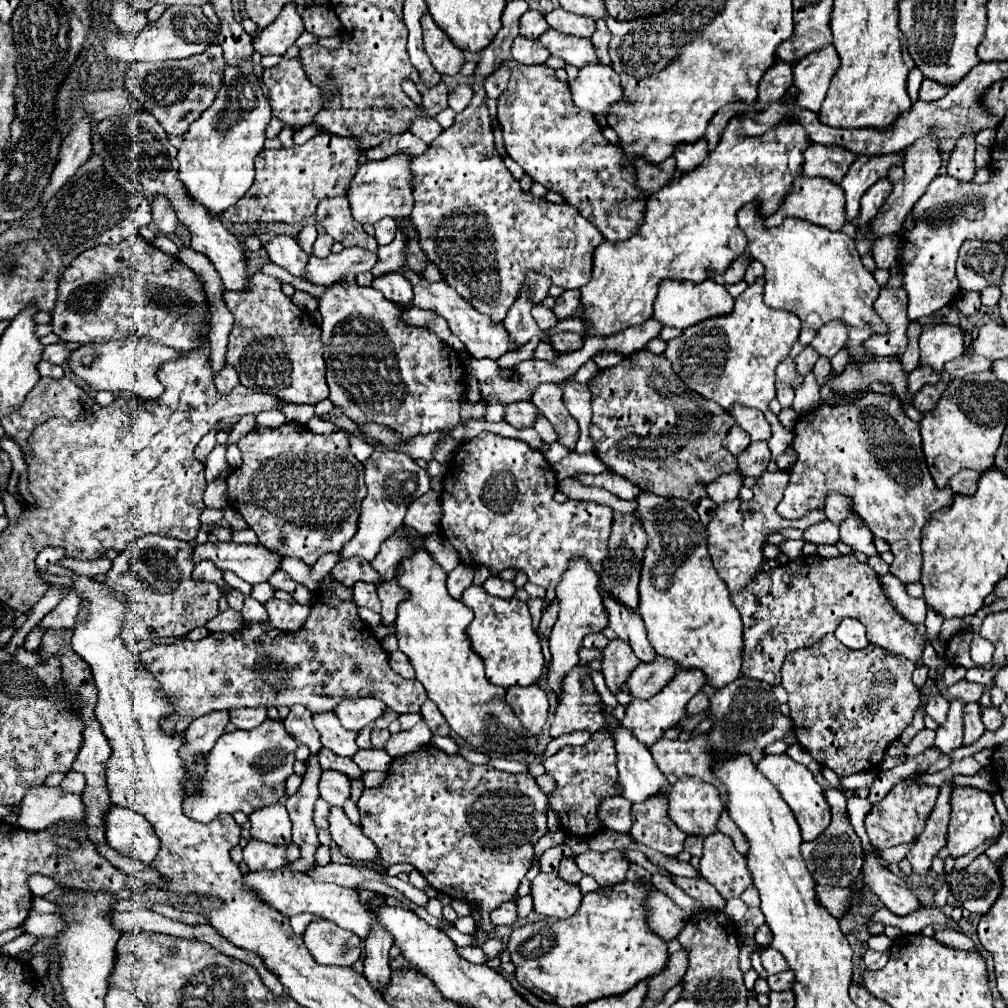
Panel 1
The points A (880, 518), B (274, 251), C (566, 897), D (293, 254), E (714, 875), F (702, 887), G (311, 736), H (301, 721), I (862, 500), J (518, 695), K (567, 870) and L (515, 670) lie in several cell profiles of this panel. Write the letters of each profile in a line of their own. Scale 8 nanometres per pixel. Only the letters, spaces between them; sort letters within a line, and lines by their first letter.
A I
B D
C
E
F
G H
J
K
L

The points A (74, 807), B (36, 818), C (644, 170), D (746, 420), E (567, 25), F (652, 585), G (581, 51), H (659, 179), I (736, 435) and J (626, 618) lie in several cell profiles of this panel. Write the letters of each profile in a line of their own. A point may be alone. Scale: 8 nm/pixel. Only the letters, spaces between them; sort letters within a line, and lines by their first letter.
A B
C H
D
E
F
G
I
J

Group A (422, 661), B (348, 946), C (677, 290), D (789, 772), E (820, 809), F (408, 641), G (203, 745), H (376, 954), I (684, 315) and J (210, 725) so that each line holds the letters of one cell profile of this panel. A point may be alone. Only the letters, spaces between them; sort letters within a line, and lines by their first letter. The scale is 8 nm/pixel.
A F
B
C I
D E
G J
H

